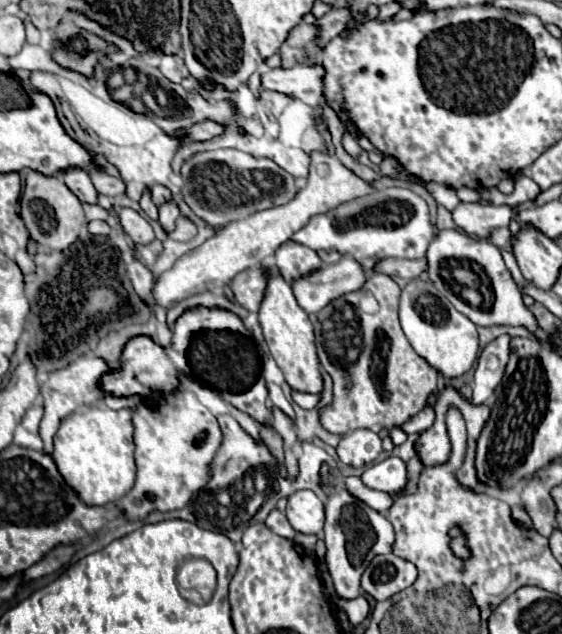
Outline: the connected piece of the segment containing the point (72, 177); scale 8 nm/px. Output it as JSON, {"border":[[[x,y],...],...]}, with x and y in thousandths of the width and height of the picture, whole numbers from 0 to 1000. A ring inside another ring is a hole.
{"border":[[[123,267],[112,273],[112,282],[119,289],[119,295],[144,314],[144,320],[158,320],[158,323],[173,323],[176,317],[176,304],[165,295],[158,273],[148,267]]]}

